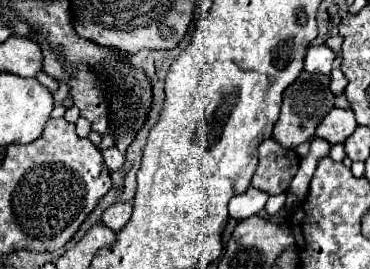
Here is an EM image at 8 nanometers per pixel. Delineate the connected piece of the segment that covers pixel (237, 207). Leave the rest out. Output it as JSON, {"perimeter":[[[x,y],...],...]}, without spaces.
{"perimeter":[[[248,187],[244,193],[236,195],[236,197],[230,201],[230,205],[228,205],[230,217],[232,217],[232,219],[238,219],[238,221],[248,219],[248,217],[256,215],[258,211],[262,211],[262,207],[264,207],[268,198],[268,194],[260,193],[260,191],[254,189],[254,187]]]}

